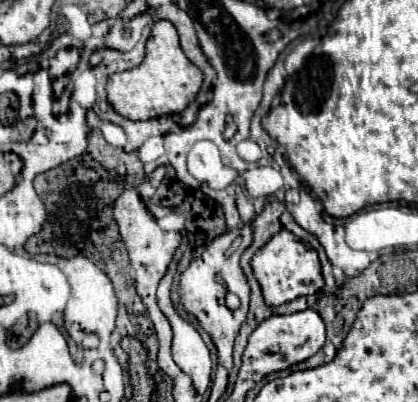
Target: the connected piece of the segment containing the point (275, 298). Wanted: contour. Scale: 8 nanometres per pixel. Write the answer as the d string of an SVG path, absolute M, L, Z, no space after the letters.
M279 231L273 235L253 257L251 257L253 273L261 285L263 299L269 307L279 307L287 301L293 301L303 295L313 295L323 287L321 277L321 263L317 257L317 251L297 239L291 231Z

